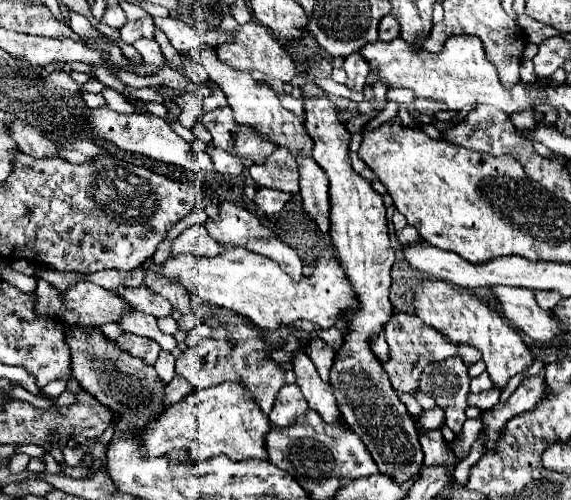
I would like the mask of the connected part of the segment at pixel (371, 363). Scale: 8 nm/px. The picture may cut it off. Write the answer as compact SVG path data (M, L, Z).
M306 84L300 88L302 102L306 110L306 132L314 140L312 158L326 172L330 180L330 222L332 222L332 242L338 252L342 268L348 272L348 280L354 286L354 292L360 302L360 312L346 316L350 322L350 332L344 346L334 356L334 366L330 370L330 384L338 400L344 422L354 428L368 452L372 454L382 474L394 476L396 464L400 462L418 462L422 466L422 448L418 442L418 430L414 418L398 398L398 392L392 388L390 378L386 376L382 364L370 350L368 338L378 334L386 320L392 318L390 294L390 268L394 264L394 250L388 238L386 208L382 196L376 194L362 176L358 176L348 158L350 134L346 126L338 122L338 112L332 110L332 100L316 84Z

